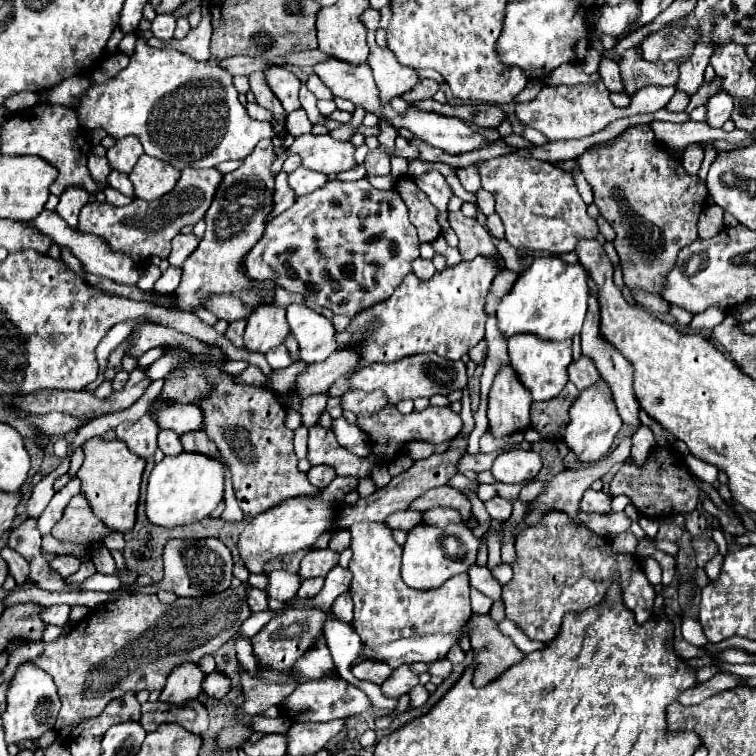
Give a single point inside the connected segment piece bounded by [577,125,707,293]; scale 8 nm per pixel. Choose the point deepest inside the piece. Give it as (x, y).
(652, 204)

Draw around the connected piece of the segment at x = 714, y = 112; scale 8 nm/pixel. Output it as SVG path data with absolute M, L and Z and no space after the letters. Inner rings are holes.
M721 91L721 93L713 95L705 107L707 107L707 123L711 127L723 127L723 123L729 119L729 115L733 111L733 97L725 95L725 91Z

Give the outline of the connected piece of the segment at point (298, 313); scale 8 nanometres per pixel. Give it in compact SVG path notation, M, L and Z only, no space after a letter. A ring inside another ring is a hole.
M289 305L287 321L291 333L299 343L299 355L307 363L317 363L327 359L333 351L337 351L335 327L329 319L319 315L307 305Z

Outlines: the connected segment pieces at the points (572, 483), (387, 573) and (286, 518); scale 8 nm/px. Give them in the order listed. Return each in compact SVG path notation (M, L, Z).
M623 437L621 441L619 441L619 445L605 457L605 459L599 459L593 467L587 467L587 469L579 469L579 471L569 471L569 469L565 469L565 471L561 471L559 475L555 475L549 483L547 483L547 487L545 487L545 493L541 493L537 499L535 499L535 503L533 503L533 511L527 515L527 519L519 525L519 529L521 527L525 527L525 525L535 525L539 519L541 519L541 515L543 513L547 513L547 511L551 511L551 509L557 509L557 511L565 511L567 515L575 515L577 511L579 511L579 497L581 497L581 493L585 491L585 489L589 489L591 487L591 483L595 481L595 479L601 479L613 465L617 465L617 463L625 463L627 459L629 459L629 453L631 453L631 437Z
M363 521L355 523L351 529L351 549L353 559L349 571L353 573L351 597L355 603L353 629L359 633L361 641L369 647L393 643L403 637L449 633L463 627L471 615L469 605L469 575L455 575L449 583L437 587L437 591L409 591L401 583L401 559L399 545L391 537L391 529L385 523Z
M335 477L329 487L321 489L317 495L301 495L301 499L289 499L289 503L281 503L281 507L273 507L273 511L265 511L245 527L239 537L239 553L251 573L261 573L263 563L271 557L283 553L295 553L299 549L311 547L329 527L333 527L333 519L337 519L337 507L341 507L345 495L355 491L359 485L357 477Z

